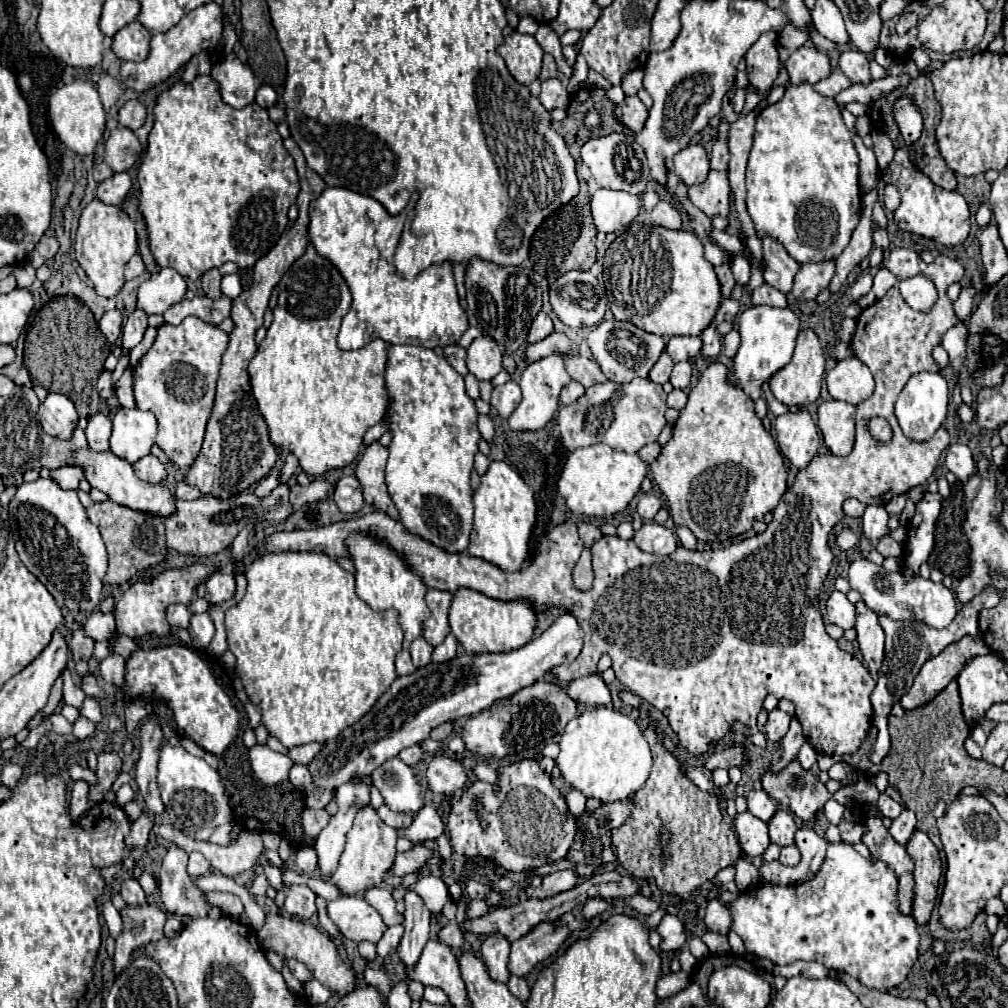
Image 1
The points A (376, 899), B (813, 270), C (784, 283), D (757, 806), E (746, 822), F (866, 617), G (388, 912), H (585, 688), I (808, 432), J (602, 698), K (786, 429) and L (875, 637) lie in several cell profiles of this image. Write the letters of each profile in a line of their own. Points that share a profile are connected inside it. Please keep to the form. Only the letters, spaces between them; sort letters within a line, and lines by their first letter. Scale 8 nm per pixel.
A G
B
C
D
E
F L
H J
I K

